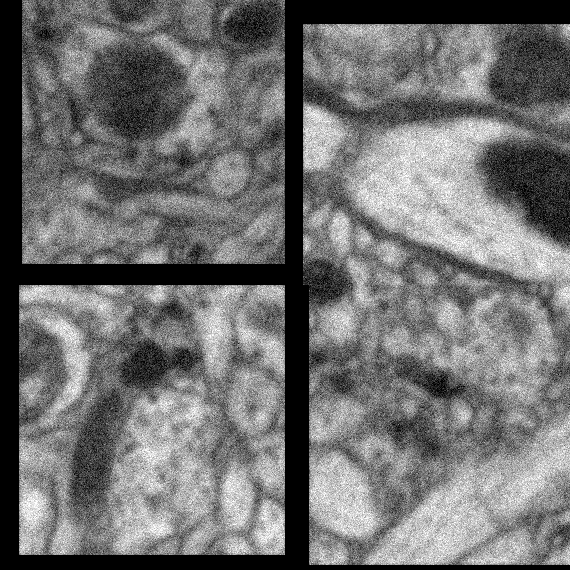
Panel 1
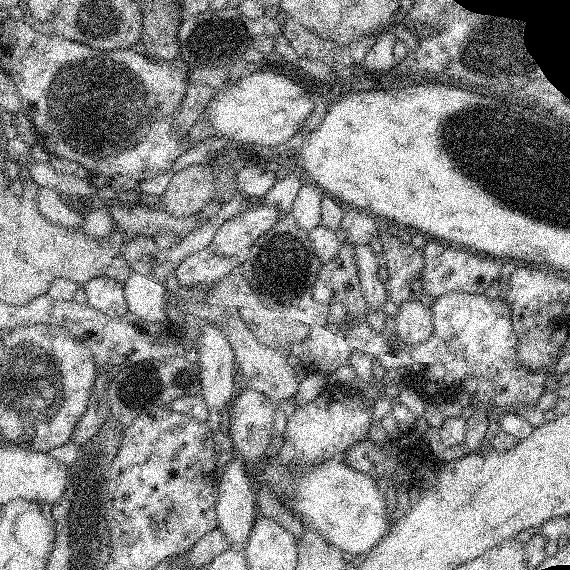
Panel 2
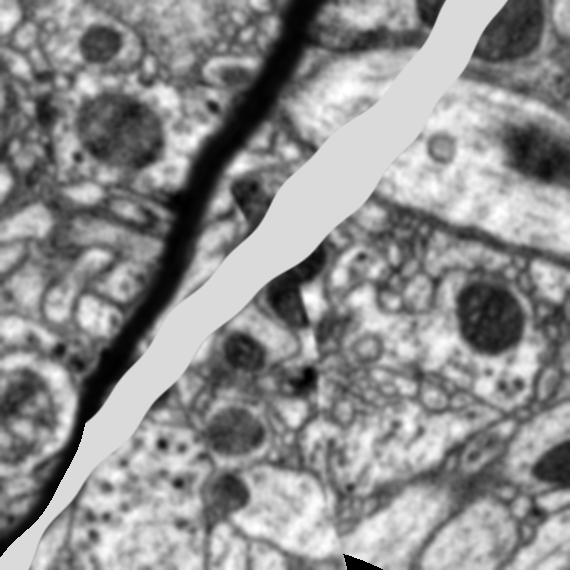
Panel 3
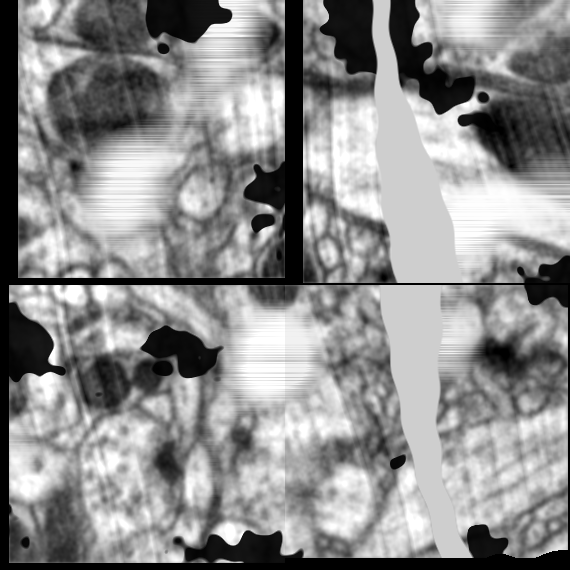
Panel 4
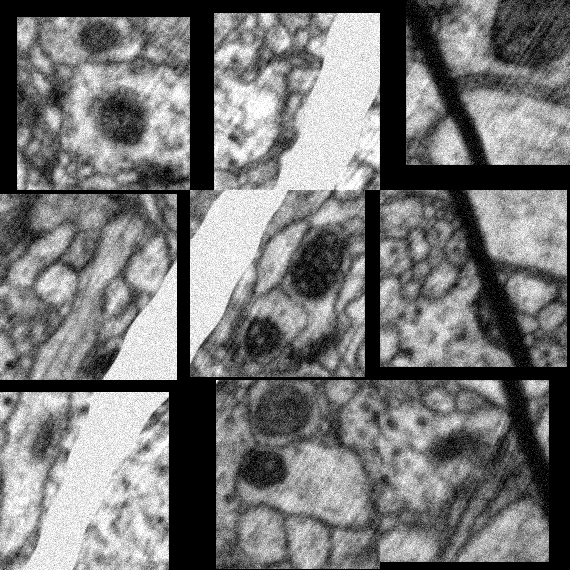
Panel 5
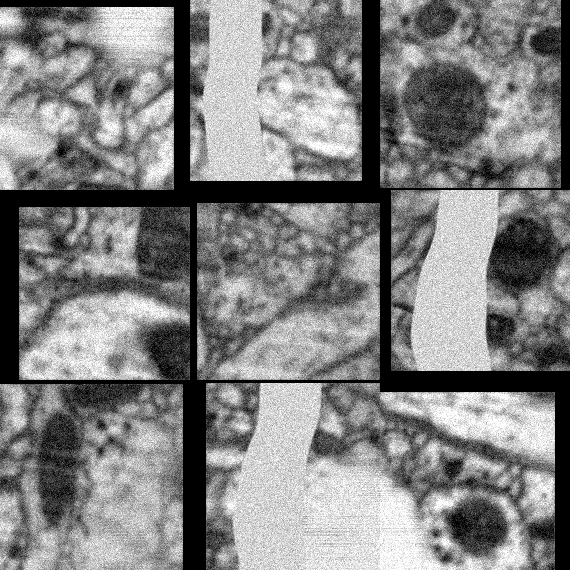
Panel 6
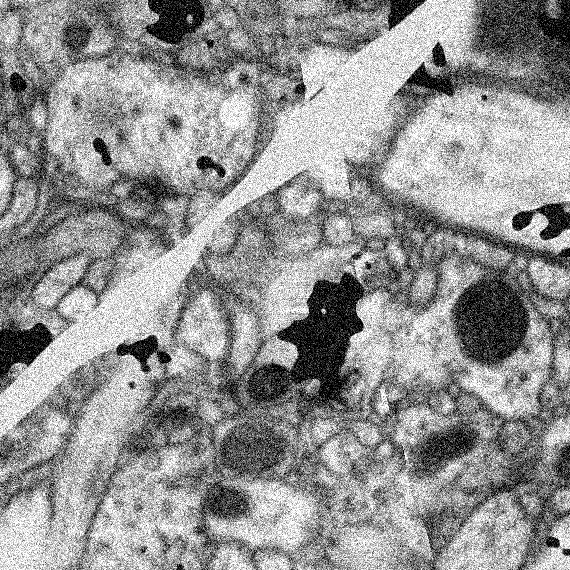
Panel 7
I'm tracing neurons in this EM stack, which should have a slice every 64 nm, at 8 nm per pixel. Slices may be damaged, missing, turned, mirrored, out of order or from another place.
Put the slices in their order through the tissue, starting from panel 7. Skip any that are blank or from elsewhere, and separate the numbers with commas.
7, 5, 3, 6, 1, 2, 4

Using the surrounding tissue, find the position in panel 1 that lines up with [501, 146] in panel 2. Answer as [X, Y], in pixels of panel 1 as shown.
[535, 174]

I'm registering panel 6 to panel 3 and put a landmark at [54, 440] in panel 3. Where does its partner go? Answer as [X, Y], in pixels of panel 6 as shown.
[2, 424]

